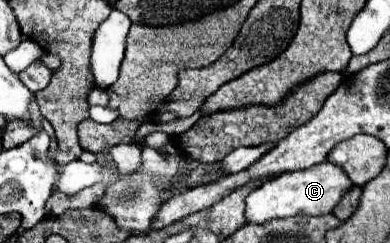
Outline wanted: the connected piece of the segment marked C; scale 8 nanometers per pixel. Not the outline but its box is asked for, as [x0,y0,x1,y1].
[246,161,354,223]

